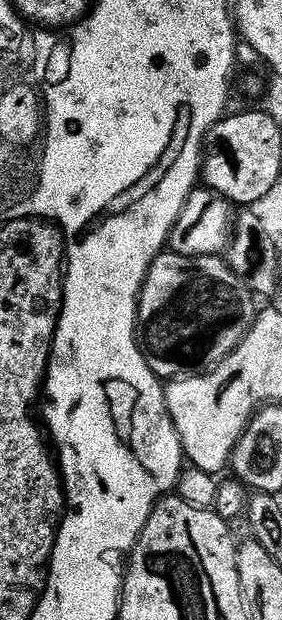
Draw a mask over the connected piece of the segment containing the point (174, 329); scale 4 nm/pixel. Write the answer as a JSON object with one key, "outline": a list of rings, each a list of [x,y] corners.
{"outline":[[[162,251],[150,263],[150,267],[144,276],[144,282],[140,288],[140,294],[136,300],[136,336],[138,344],[144,354],[146,363],[151,367],[153,373],[161,379],[171,379],[173,377],[190,377],[193,373],[207,373],[208,370],[215,367],[222,359],[226,359],[226,355],[230,355],[230,351],[234,351],[234,347],[238,347],[238,343],[248,333],[248,329],[252,325],[258,312],[258,305],[255,305],[254,294],[236,274],[227,260],[223,256],[213,255],[210,257],[187,257],[186,255],[178,255],[171,251]]]}

